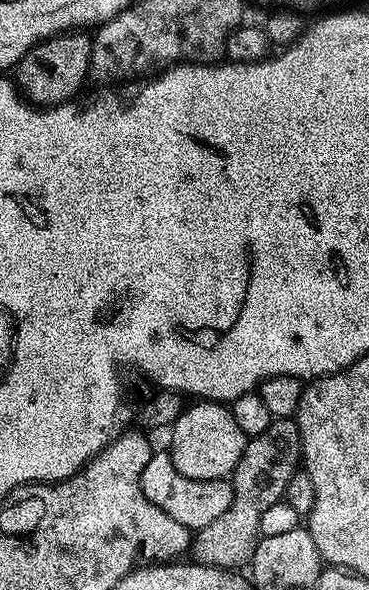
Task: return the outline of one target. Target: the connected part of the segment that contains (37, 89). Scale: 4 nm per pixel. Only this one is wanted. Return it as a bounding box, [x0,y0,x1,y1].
[16,31,93,106]

